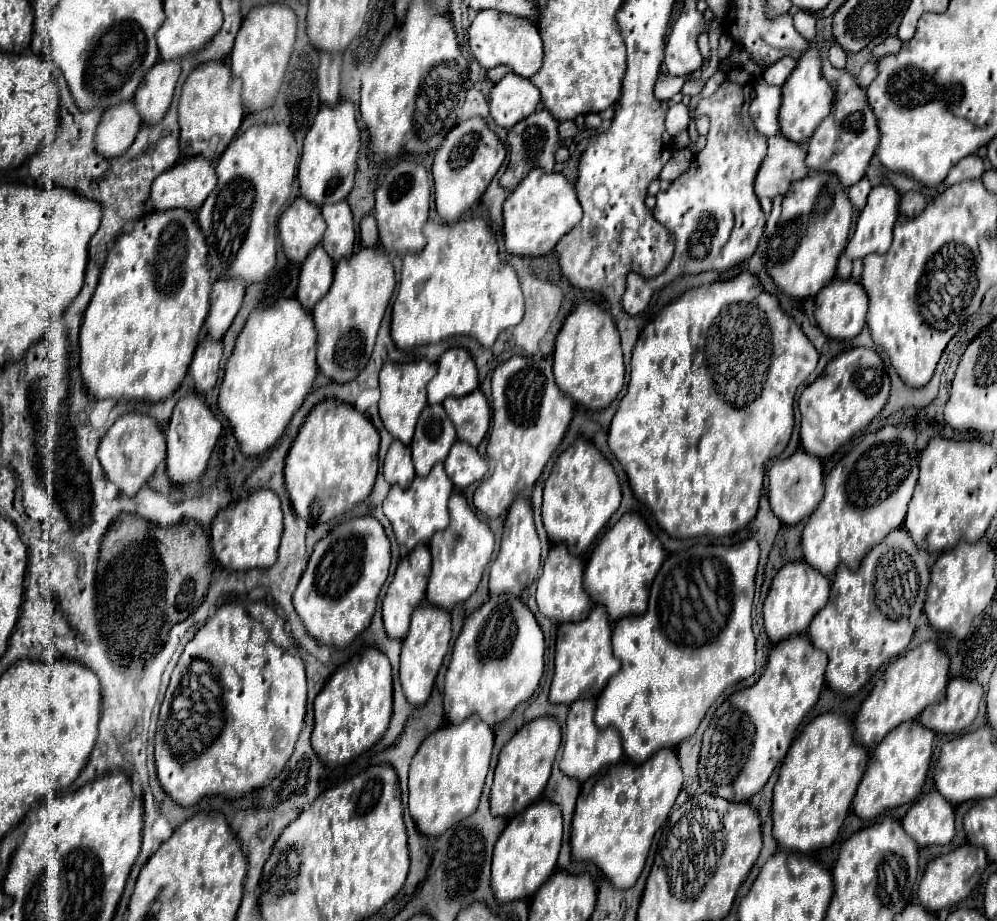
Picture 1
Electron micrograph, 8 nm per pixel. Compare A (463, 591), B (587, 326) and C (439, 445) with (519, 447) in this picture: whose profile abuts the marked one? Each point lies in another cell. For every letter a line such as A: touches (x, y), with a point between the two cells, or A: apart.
A: touches (476, 510)
B: touches (558, 386)
C: apart

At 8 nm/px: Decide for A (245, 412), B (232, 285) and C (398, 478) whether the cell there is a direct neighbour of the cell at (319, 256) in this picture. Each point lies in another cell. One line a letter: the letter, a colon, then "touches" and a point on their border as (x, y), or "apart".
A: touches (302, 305)
B: apart
C: apart

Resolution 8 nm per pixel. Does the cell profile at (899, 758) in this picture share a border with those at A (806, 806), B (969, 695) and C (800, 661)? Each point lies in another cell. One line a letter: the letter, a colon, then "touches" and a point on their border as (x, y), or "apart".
A: touches (860, 780)
B: touches (926, 727)
C: apart

